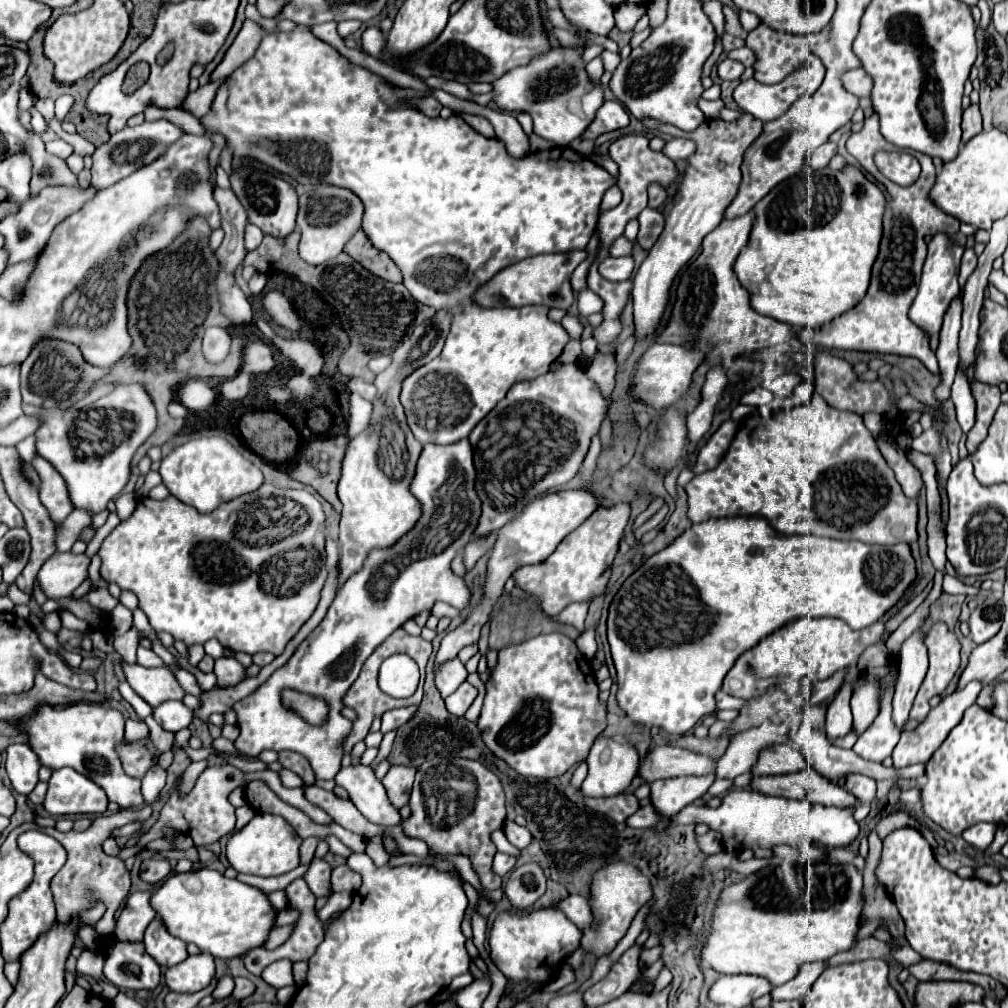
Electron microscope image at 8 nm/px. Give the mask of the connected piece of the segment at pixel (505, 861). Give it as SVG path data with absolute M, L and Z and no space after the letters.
M496 852L496 856L494 856L494 864L492 864L492 870L494 870L496 874L504 876L504 874L508 874L508 872L514 868L514 864L516 864L516 858L514 858L514 856L508 856L508 854L502 854L502 852Z

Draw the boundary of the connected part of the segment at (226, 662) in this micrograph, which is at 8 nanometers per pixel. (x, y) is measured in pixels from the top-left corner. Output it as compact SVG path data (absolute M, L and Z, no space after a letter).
M220 658L216 660L214 674L218 676L220 686L236 686L240 680L246 678L245 667L234 658Z

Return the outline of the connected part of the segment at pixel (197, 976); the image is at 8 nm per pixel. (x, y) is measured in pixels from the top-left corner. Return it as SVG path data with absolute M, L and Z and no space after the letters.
M206 952L188 956L184 962L166 970L166 986L174 992L198 992L214 978L214 958Z

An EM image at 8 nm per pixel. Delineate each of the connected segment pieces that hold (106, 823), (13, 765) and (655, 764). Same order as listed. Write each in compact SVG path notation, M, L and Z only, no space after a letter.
M146 804L138 812L120 810L120 812L112 814L112 816L100 816L84 832L74 832L74 830L72 832L58 832L56 828L40 828L40 830L46 830L46 834L54 836L68 852L66 864L52 878L52 894L54 894L60 924L68 924L74 918L78 918L82 912L86 912L86 908L90 908L92 904L104 902L107 908L106 913L95 924L94 928L100 937L107 937L112 934L116 925L114 912L118 910L118 906L122 904L122 900L130 892L130 874L126 872L122 860L104 854L102 842L108 838L112 828L120 828L120 826L124 826L128 822L136 822L136 820L146 820L146 818L150 818L150 814L152 814L152 808Z
M26 744L8 746L8 750L6 750L6 770L8 770L8 778L12 780L12 786L18 794L28 796L34 790L34 786L38 782L40 767L40 760L32 752L30 746L26 746Z
M658 746L642 760L638 774L646 782L654 782L658 778L706 776L716 774L716 760L676 746Z

